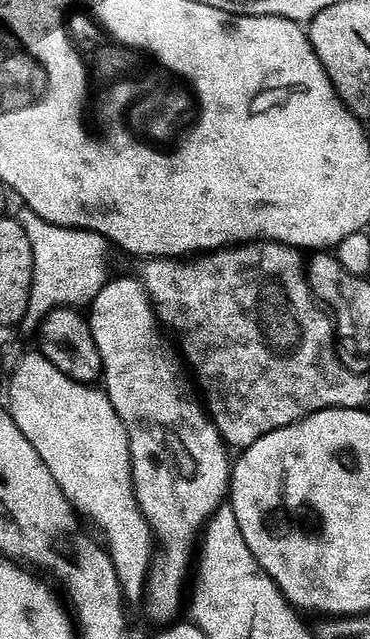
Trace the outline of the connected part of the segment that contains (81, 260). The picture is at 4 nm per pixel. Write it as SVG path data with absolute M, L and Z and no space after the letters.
M22 208L19 211L16 217L32 250L32 278L28 304L19 322L18 332L33 337L48 312L61 306L82 308L95 298L96 292L108 280L108 273L106 274L108 243L102 235L92 233L90 230L53 226L31 210Z

